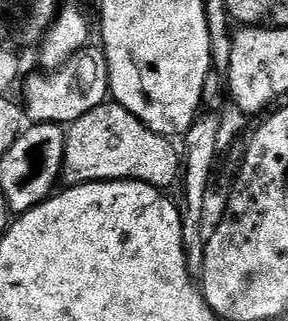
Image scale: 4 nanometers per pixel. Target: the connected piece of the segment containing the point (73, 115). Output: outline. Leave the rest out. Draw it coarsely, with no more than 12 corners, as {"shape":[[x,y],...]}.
{"shape":[[88,46],[24,88],[35,124],[68,126],[107,101],[105,51]]}

